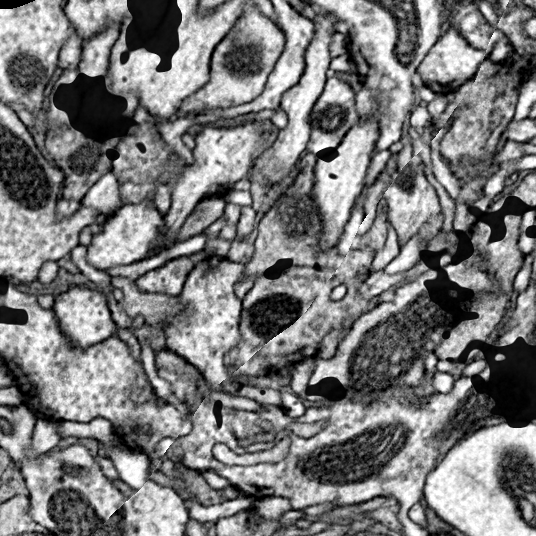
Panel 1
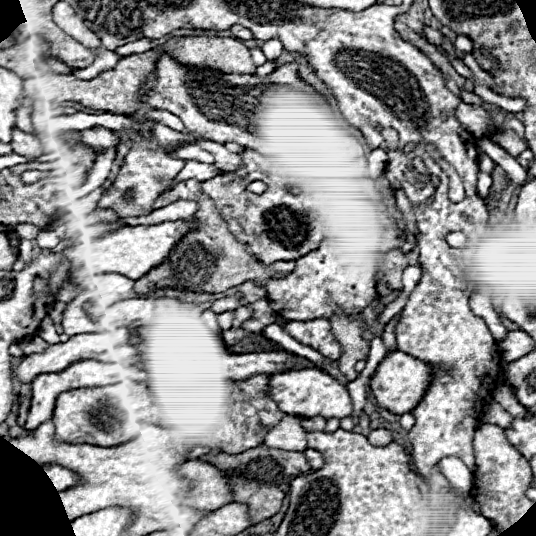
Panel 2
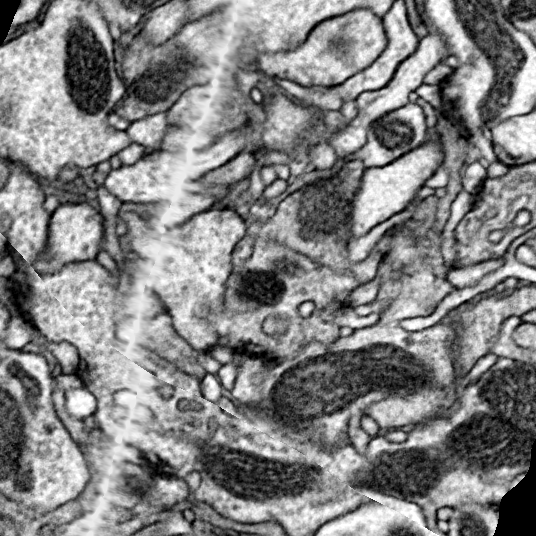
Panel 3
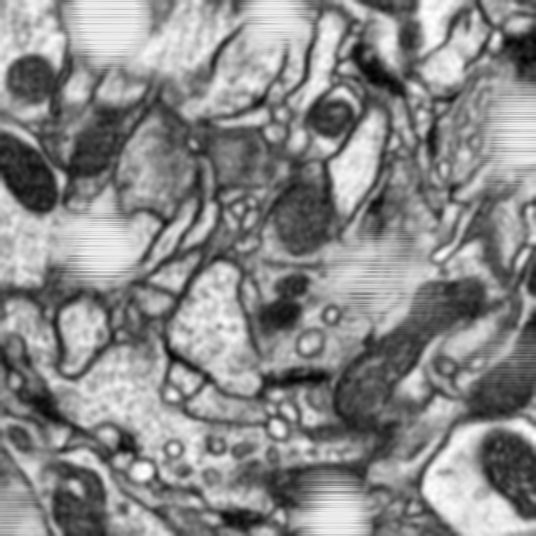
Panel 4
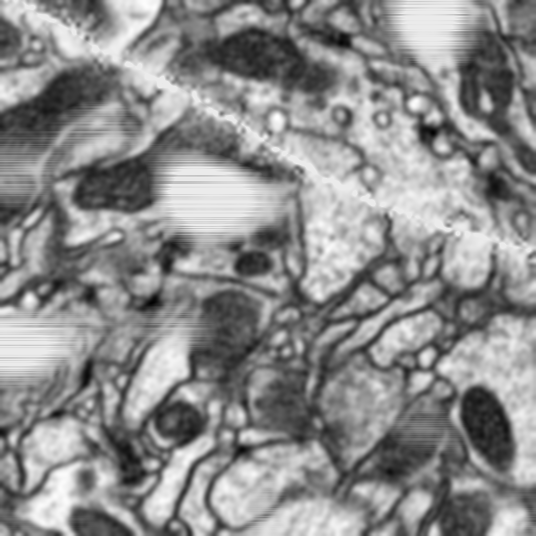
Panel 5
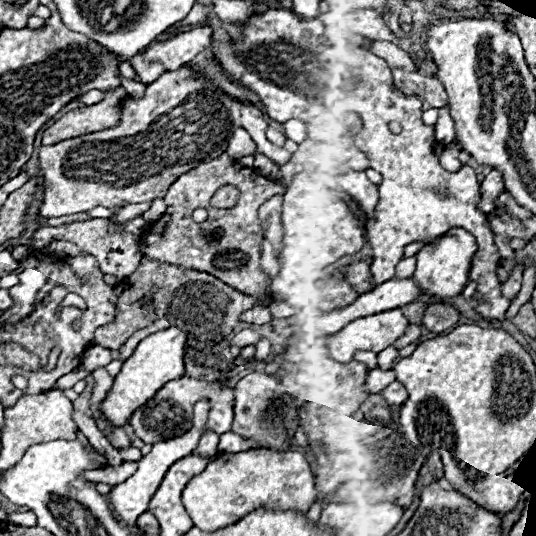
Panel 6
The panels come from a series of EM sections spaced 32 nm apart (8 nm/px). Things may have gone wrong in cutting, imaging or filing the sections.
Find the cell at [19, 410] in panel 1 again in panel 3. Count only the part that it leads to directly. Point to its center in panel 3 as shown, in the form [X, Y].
[33, 460]

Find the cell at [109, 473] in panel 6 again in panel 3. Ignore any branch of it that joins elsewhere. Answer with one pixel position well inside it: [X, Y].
[438, 75]

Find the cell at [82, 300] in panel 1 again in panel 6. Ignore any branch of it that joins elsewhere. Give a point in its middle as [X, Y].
[442, 269]

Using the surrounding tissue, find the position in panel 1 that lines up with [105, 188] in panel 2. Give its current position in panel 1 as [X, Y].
[425, 167]

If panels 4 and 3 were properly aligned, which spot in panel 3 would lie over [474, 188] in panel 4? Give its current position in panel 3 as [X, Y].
[472, 278]

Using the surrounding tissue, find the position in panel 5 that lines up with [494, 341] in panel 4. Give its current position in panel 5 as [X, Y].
[79, 141]

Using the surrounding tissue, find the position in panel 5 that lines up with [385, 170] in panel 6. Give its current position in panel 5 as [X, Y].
[378, 164]

